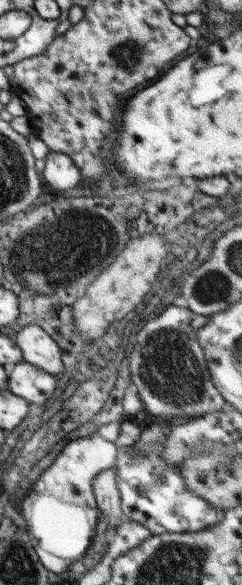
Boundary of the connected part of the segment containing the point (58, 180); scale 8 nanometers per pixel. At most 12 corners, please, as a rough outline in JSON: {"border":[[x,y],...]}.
{"border":[[50,151],[42,176],[56,190],[82,177],[67,154]]}

